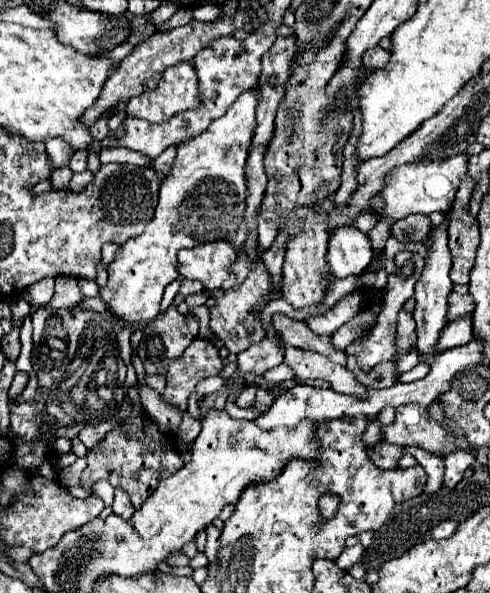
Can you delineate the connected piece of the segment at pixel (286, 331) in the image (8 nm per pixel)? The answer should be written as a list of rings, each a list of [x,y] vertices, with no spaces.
[[[274,313],[272,315],[272,323],[276,333],[280,333],[280,339],[288,345],[294,347],[302,347],[302,349],[312,349],[312,351],[320,351],[326,357],[330,357],[334,363],[338,365],[346,365],[346,355],[344,351],[332,351],[330,345],[330,337],[318,337],[314,335],[306,323],[294,323],[292,317],[284,315],[284,313]]]

